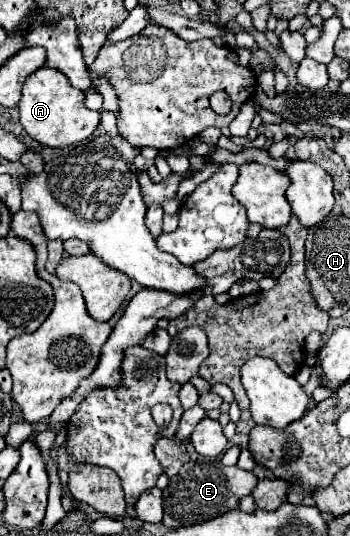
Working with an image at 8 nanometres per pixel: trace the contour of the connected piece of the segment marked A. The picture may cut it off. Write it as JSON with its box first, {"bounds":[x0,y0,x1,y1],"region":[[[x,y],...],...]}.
{"bounds":[18,66,100,148],"region":[[[42,66],[32,76],[26,78],[22,88],[22,100],[18,104],[20,110],[20,124],[24,130],[38,140],[40,144],[46,144],[50,148],[70,146],[78,144],[86,138],[90,138],[100,122],[100,114],[88,110],[84,106],[84,96],[80,90],[76,90],[60,70]]]}

